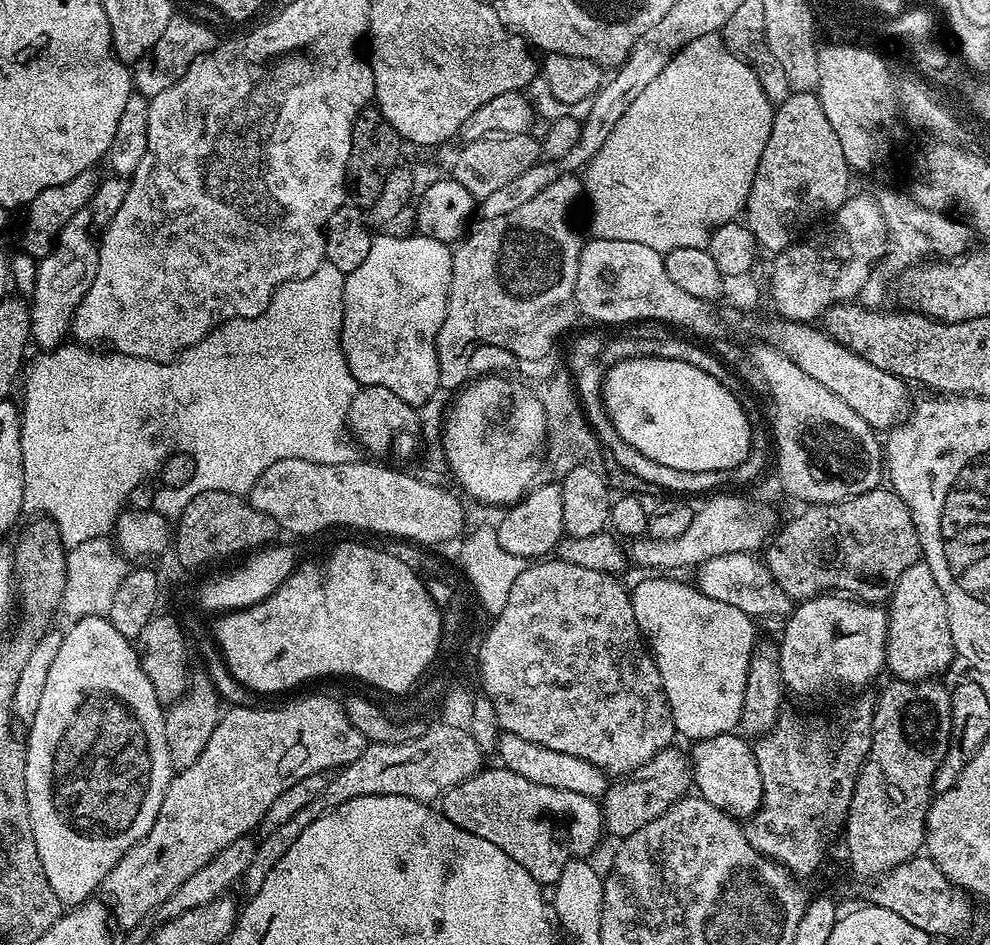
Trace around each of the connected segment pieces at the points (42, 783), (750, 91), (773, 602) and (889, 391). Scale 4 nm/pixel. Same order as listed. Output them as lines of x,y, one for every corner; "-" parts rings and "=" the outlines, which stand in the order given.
104,616
82,617
77,619
72,626
72,629
67,629
67,631
64,632
62,646
58,649
57,656
54,657
54,663
50,665
50,674
46,678
46,687
42,690
42,703
38,706
38,714
34,714
32,723
27,725
26,732
28,732
28,740
26,739
26,751
24,754
24,757
26,758
26,766
24,767
24,773
26,774
26,802
28,803
28,813
30,814
30,826
32,827
32,833
34,834
34,846
38,850
38,858
42,862
42,870
46,874
46,882
50,882
50,890
54,890
54,894
60,899
61,905
64,906
80,906
85,903
83,900
86,899
87,896
92,896
95,892
97,895
98,889
103,885
103,882
110,874
112,867
115,866
115,864
143,838
143,836
150,830
150,826
154,826
154,818
158,818
158,810
162,806
162,798
166,794
168,783
171,782
174,775
174,769
170,762
170,754
166,752
166,741
163,738
166,712
162,707
162,702
154,694
153,687
149,684
149,679
146,678
146,674
142,670
140,657
137,649
134,647
133,641
128,640
122,634
118,634
118,630
114,630
112,623
=
716,34
685,46
634,98
602,148
588,161
582,188
592,203
591,235
595,239
642,242
662,254
675,248
707,248
715,228
733,223
745,211
755,170
770,138
774,110
760,101
748,72
727,56
726,47
=
735,552
734,554
718,554
718,558
710,558
695,569
695,587
710,598
718,598
718,602
726,602
730,606
738,606
746,615
753,618
759,616
780,616
784,618
791,613
794,602
778,586
778,582
770,574
767,563
759,555
751,552
=
783,318
775,319
761,322
759,339
771,348
777,348
779,352
786,354
786,358
790,358
799,368
806,370
810,378
822,382
826,390
838,394
838,398
842,398
842,402
846,402
850,410
858,410
858,414
866,418
871,428
891,430
909,415
909,385
900,377
886,370
878,370
878,366
874,366
872,362
866,362
864,358
854,354
849,348
832,339
827,332
811,323
800,323

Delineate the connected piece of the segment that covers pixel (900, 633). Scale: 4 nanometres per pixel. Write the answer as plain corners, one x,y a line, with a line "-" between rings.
917,562
906,566
892,589
886,604
888,614
888,637
886,638
886,654
884,662
887,671
898,680
930,680
943,677
943,672
957,659
956,647
950,634
950,618
946,598
930,570
930,566

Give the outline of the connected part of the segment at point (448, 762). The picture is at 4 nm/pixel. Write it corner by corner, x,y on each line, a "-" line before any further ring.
441,722
425,727
424,733
418,738
407,740
401,744
369,743
354,758
354,762
328,776
326,786
322,786
322,794
310,798
307,806
302,806
290,822
282,822
274,830
263,833
259,837
256,853
249,868
244,871
242,885
245,893
251,894
262,890
262,882
266,882
266,874
274,870
274,866
286,854
286,850
310,826
310,822
318,822
320,816
333,812
338,806
363,796
405,796
421,802
436,802
446,790
458,786
475,772
481,771
480,757
482,751
474,738
466,730
458,730

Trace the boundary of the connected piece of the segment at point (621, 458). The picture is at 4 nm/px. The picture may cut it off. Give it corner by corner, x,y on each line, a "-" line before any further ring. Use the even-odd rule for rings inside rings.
581,385
578,390
580,404
584,407
584,417
588,419
588,425
592,427
592,432
596,435
597,442
605,453
612,455
612,460
624,472
629,472
636,480
641,480
644,484
649,484
652,488
661,488
664,492
681,492
684,496
700,496
715,493
725,487
725,473
722,472
695,472
694,470
674,470
674,466
662,466
662,462
654,462
654,458
646,458
639,450
634,450
618,430
610,422
607,410
604,409
604,401
601,396
601,387

